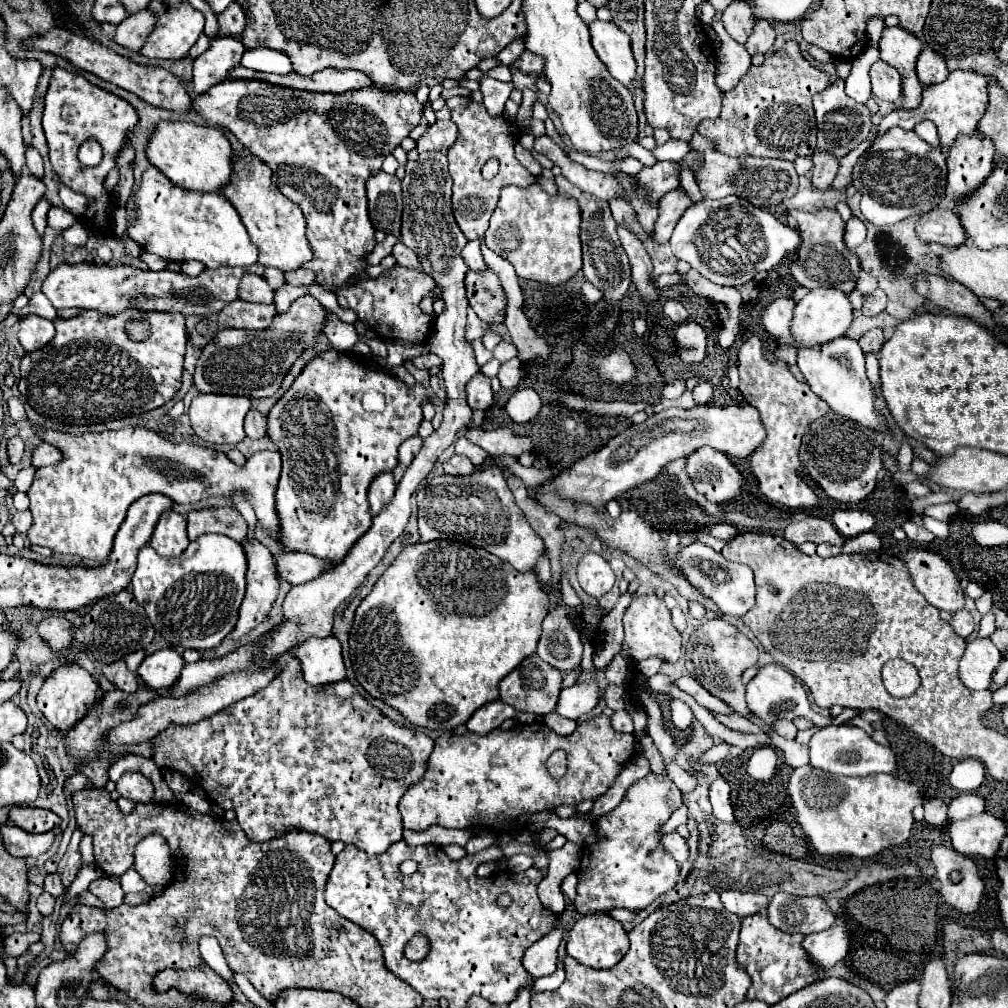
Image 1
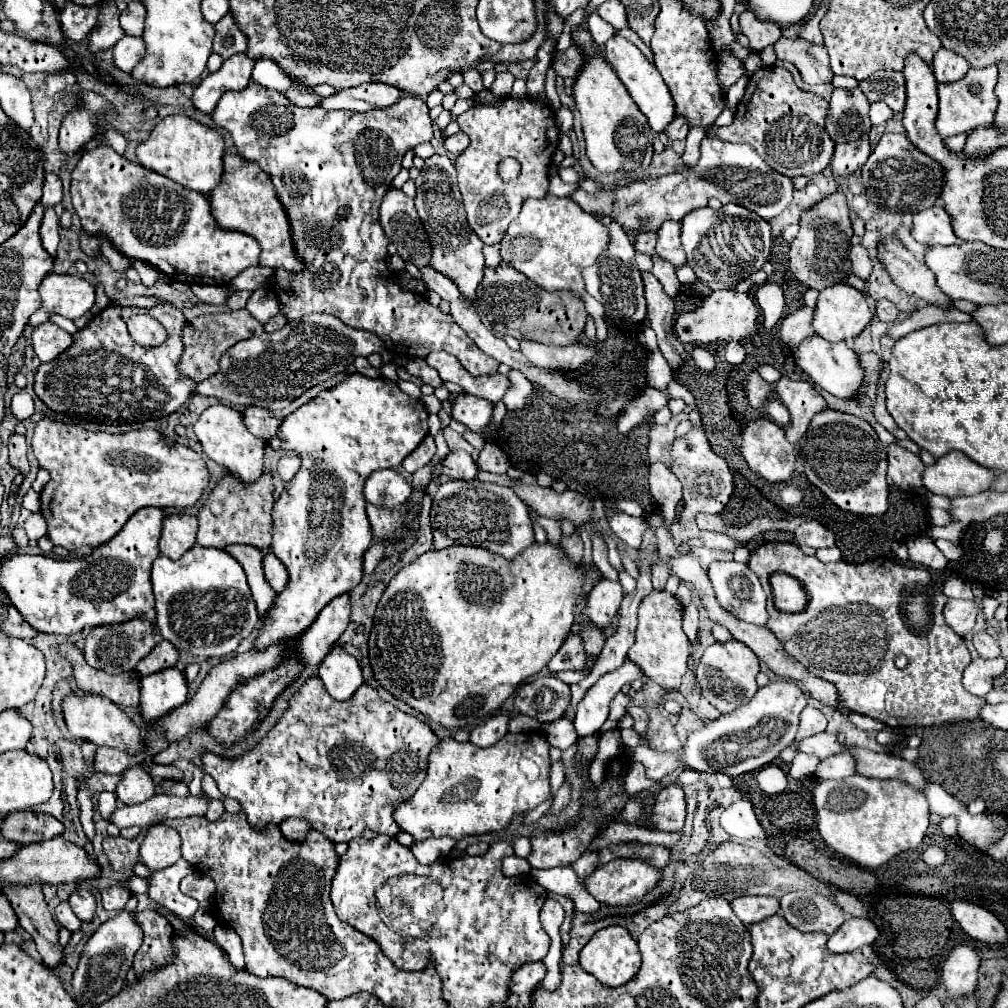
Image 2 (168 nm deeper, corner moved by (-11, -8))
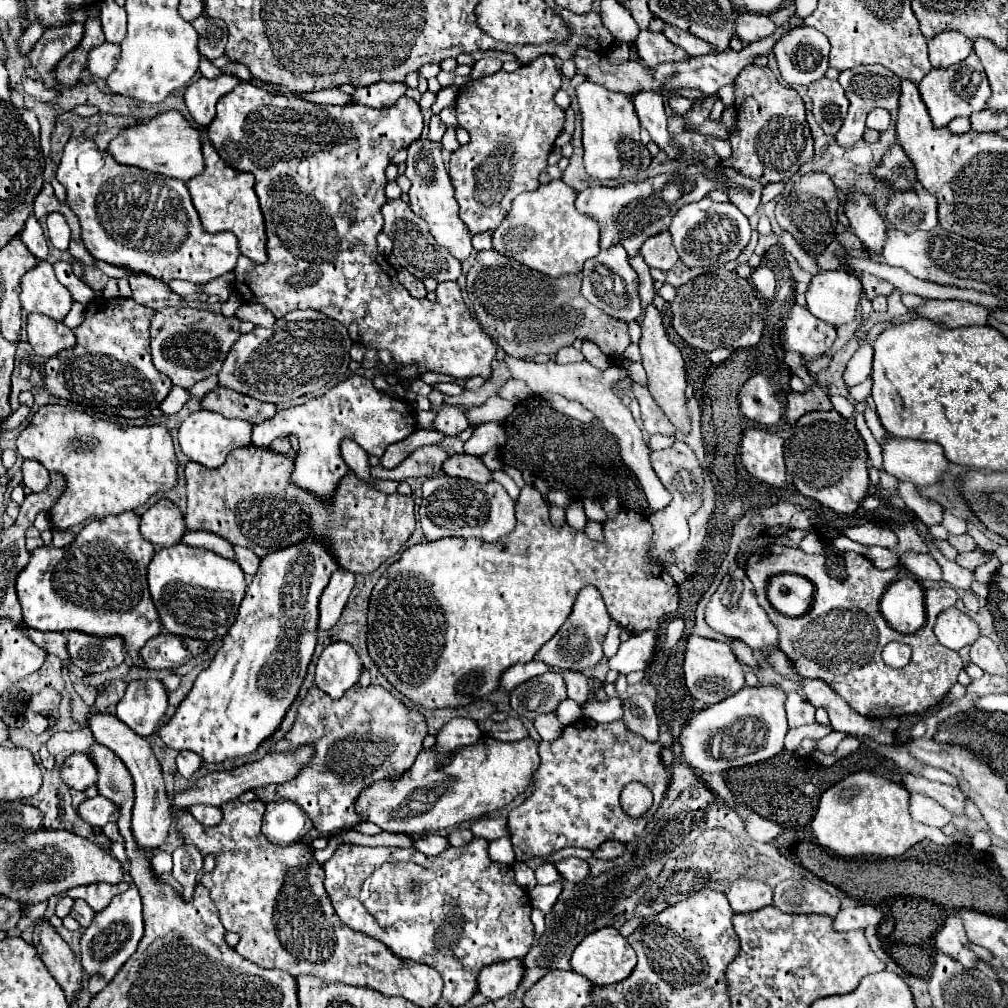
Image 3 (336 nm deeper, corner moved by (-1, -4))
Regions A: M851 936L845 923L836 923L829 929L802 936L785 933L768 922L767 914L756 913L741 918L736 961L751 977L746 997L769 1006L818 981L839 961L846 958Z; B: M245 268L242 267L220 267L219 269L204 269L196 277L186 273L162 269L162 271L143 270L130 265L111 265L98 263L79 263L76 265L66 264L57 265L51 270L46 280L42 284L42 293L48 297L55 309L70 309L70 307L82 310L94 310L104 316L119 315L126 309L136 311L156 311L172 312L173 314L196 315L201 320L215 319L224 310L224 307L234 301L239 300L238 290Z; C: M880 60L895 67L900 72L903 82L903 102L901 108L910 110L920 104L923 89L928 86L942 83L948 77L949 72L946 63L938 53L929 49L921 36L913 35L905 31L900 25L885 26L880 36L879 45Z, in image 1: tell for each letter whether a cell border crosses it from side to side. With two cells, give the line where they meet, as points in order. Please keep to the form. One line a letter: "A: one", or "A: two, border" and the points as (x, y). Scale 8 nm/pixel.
A: two, border (804, 936), (800, 944), (805, 950), (808, 960), (821, 975)
B: one
C: two, border (925, 45), (917, 56), (914, 69), (919, 83), (924, 88)

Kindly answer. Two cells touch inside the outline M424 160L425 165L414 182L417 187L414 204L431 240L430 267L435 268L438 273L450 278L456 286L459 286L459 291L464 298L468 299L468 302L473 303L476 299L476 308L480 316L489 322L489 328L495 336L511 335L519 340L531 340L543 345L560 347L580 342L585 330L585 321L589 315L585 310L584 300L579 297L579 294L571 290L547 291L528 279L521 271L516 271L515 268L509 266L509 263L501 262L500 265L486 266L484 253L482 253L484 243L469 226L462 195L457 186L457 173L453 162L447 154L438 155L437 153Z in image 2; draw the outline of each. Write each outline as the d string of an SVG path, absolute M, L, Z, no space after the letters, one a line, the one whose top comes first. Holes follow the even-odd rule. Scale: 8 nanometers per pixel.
M434 153L432 157L424 160L425 165L414 182L417 187L414 204L431 240L430 267L450 278L456 286L459 286L459 291L464 298L473 303L486 266L484 253L482 253L484 243L469 226L462 195L457 186L456 169L451 159L447 154Z
M504 262L485 266L475 299L480 316L489 322L495 336L511 335L519 340L531 340L543 345L566 347L580 342L585 321L589 317L579 294L571 290L547 291Z

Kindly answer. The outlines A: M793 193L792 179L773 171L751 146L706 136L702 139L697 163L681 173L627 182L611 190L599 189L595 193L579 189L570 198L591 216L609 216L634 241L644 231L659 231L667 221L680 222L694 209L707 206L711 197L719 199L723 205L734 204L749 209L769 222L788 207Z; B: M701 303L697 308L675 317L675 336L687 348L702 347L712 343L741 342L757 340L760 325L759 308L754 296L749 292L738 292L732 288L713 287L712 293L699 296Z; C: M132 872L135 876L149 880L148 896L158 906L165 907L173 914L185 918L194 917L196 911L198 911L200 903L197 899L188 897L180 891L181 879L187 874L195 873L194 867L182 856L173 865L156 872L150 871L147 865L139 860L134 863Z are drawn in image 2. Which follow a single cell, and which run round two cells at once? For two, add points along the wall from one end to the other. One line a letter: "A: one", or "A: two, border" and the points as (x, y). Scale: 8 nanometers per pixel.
A: one
B: one
C: one

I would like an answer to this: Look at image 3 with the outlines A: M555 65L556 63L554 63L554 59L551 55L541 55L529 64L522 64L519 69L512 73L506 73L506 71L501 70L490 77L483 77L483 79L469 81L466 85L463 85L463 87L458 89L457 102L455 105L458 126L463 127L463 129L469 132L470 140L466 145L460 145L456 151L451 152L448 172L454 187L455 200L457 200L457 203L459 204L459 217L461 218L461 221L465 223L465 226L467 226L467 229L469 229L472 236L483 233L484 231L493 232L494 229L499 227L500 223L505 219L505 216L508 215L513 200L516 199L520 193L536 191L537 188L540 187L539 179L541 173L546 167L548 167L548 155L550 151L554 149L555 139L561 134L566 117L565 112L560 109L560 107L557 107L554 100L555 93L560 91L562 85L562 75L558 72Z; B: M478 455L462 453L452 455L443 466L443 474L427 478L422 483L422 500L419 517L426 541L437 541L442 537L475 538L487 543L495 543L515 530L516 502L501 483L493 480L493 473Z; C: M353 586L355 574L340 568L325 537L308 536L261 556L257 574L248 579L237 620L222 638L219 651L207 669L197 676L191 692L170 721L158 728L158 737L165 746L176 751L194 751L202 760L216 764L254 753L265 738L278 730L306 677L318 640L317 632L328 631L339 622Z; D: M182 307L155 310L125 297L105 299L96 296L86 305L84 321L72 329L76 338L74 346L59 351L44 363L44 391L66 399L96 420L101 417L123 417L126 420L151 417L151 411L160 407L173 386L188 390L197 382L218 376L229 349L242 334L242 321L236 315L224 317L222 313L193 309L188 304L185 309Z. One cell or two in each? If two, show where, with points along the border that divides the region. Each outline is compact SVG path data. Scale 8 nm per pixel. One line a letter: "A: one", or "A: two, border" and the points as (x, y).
A: one
B: two, border (443, 474), (468, 478), (483, 483), (493, 481)
C: two, border (340, 569), (335, 570), (330, 575), (327, 584), (319, 595), (317, 603), (317, 631)
D: two, border (157, 310), (150, 319), (149, 325), (151, 359), (153, 364), (168, 377), (173, 385)

